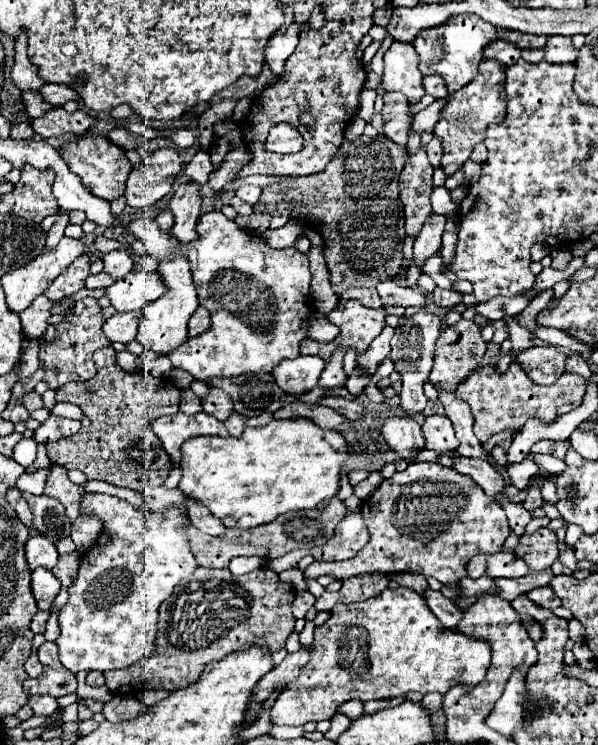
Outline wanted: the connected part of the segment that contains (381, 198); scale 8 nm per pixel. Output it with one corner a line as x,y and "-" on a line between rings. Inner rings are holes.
356,138
344,140
342,150
328,162
324,172
278,180
268,188
262,188
260,200
254,204
254,212
268,212
272,216
286,216
310,230
316,230
324,240
324,256
330,270
330,284
336,294
342,294
350,286
376,286
394,278
402,268
402,244
404,244
404,206
398,196
398,178
406,162
406,148
390,138

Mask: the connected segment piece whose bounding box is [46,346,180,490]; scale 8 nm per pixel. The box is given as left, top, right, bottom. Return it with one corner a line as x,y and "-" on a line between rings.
112,346
98,348
94,352
94,364
96,376
90,382
68,382
56,390
56,402
76,404
90,418
90,426
80,428
74,436
50,442
46,446
50,462
64,468
78,468
88,480
104,480
132,490
162,486
172,464
158,436
152,432
152,420
178,412
180,390
176,396
168,380
158,382
146,372
122,370

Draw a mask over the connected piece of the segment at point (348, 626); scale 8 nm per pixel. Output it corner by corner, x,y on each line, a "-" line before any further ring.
386,588
382,594
354,604
336,606
330,612
330,620
326,626
316,626
314,634
314,650
310,662
302,668
294,686
282,692
276,704
270,710
274,724
288,724
288,726
302,726
308,720
320,722
330,720
336,714
336,706
358,698
358,700
390,700
402,698
410,690
418,690
420,694
426,692
440,692
446,694
450,686
462,682
466,686
476,686
486,676
490,666
490,644
480,638
466,636
462,632
454,632
448,628
432,628
432,612
426,606
426,600
410,590
410,588

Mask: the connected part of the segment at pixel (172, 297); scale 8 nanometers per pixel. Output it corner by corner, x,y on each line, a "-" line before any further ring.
178,254
174,258
164,258
158,262
158,274
164,282
164,286
168,288
164,296
160,296
158,300
154,300
152,304
148,304
144,308
142,320
140,320
140,332
138,332
138,340
142,342
142,346
148,350
156,350
158,354
168,354
170,350
174,350
176,346
180,346
186,338
188,338
188,320
194,314
194,310
198,308
198,294
192,282
192,274
190,274
190,262
186,256

